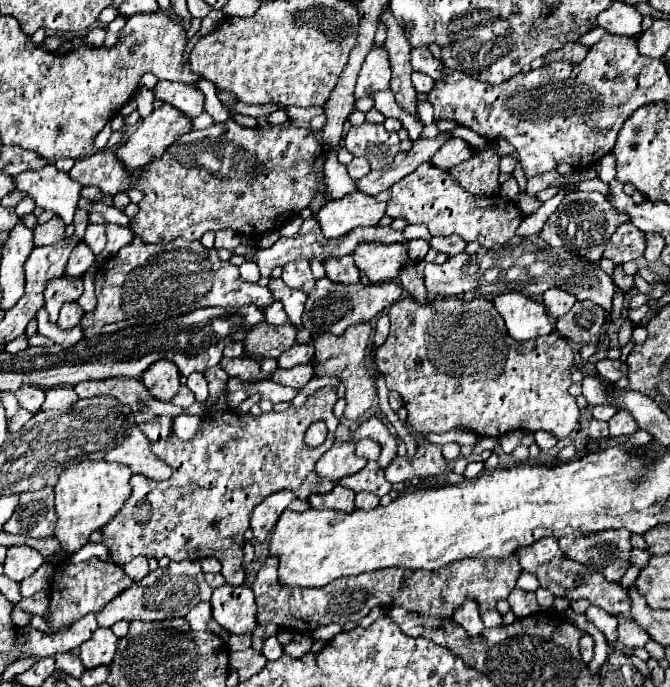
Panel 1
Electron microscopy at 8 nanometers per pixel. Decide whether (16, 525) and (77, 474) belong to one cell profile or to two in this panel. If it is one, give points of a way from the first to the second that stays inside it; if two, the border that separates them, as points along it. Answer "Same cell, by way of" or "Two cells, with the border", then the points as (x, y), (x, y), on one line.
Two cells, with the border (53, 488), (55, 493), (55, 512), (57, 515), (57, 521), (53, 532), (53, 536)

